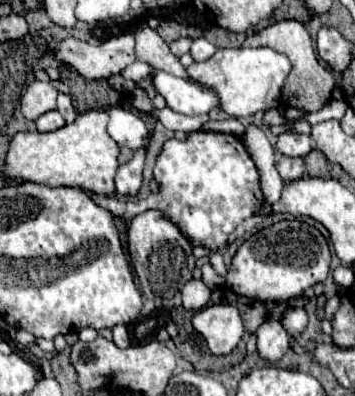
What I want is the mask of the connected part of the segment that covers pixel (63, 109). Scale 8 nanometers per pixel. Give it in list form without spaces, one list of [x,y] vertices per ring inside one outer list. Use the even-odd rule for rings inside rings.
[[[60,93],[58,95],[58,113],[66,119],[66,123],[72,123],[74,119],[76,119],[76,111],[74,111],[74,107],[72,107],[72,99],[70,99],[70,95],[64,95],[64,93]]]

